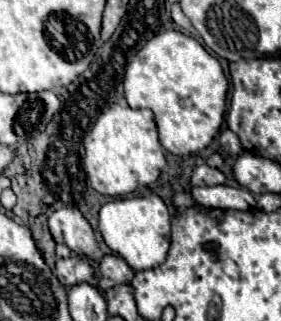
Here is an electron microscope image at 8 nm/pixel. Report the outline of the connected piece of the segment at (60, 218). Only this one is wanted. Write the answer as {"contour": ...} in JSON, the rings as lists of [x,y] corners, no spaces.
{"contour":[[[61,208],[49,216],[49,232],[57,244],[65,244],[75,254],[99,260],[103,254],[97,246],[89,222],[77,208]]]}

